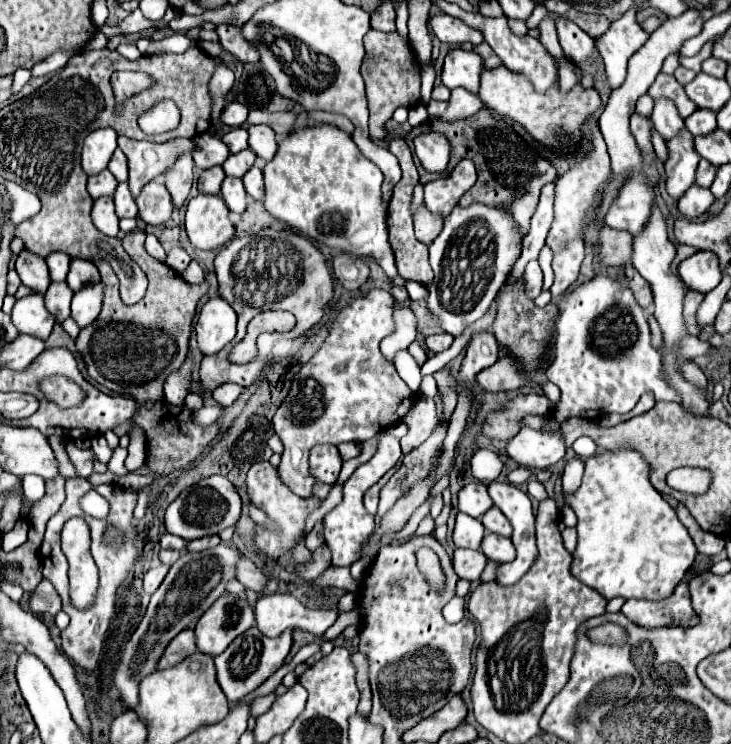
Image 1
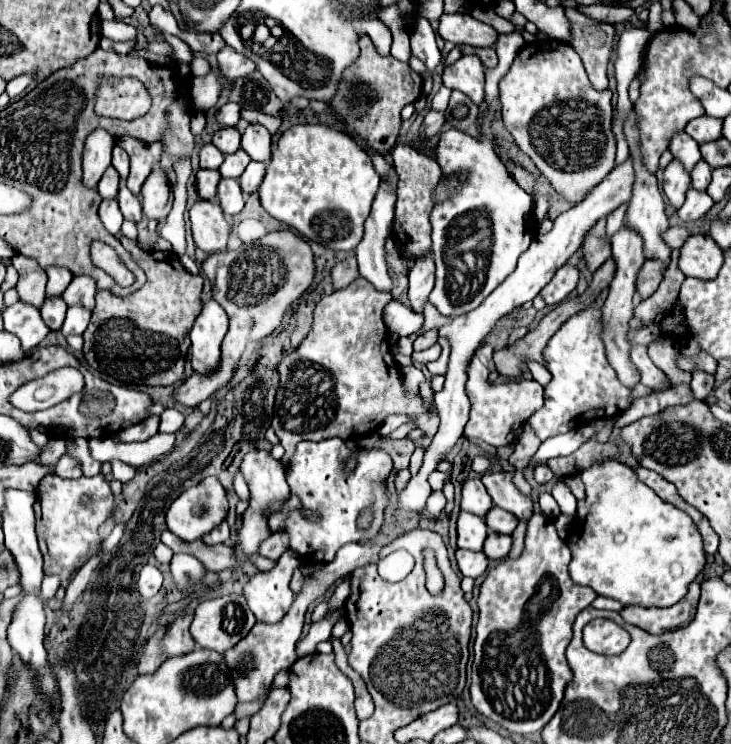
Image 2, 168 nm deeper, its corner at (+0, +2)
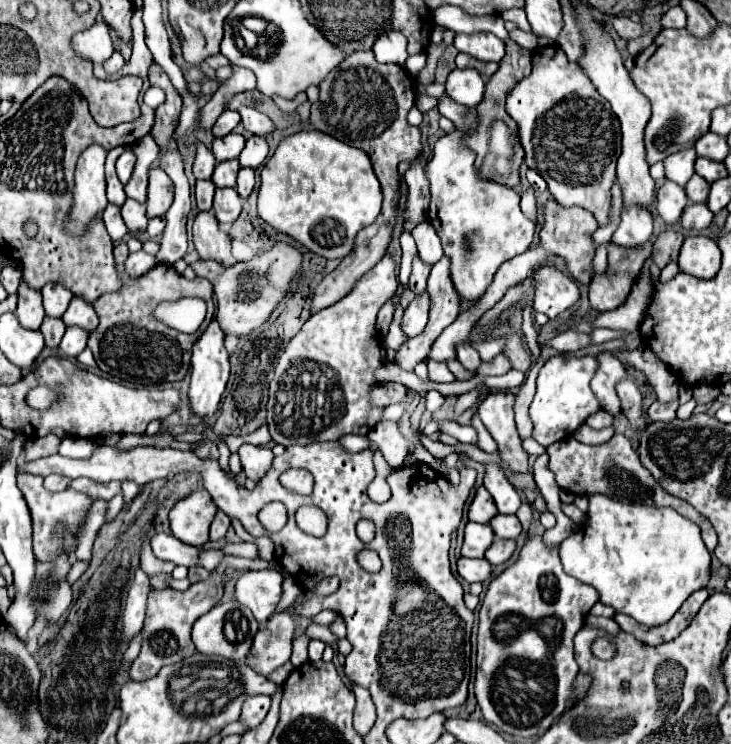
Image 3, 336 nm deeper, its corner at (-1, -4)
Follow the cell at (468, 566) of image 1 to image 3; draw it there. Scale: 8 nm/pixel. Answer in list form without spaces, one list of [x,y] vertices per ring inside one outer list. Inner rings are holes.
[[[459,558],[457,562],[457,570],[459,574],[469,582],[485,582],[491,578],[491,564],[481,558],[481,560],[473,560],[473,558]]]

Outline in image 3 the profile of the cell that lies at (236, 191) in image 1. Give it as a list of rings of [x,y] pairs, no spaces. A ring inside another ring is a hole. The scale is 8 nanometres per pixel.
[[[217,188],[215,190],[213,212],[221,224],[235,222],[237,216],[241,214],[241,206],[243,206],[243,200],[235,188]]]

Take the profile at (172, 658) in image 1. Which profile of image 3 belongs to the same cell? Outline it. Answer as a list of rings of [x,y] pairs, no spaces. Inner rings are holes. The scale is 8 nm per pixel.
[[[225,556],[221,560],[221,564],[211,572],[211,578],[207,578],[205,582],[197,582],[191,584],[187,590],[177,592],[173,588],[165,588],[165,590],[151,590],[149,592],[149,600],[147,600],[147,614],[145,614],[145,622],[143,622],[143,644],[141,644],[141,652],[135,658],[129,676],[131,680],[147,680],[153,678],[163,666],[167,664],[177,664],[183,658],[191,656],[195,652],[195,646],[191,642],[191,626],[193,622],[209,612],[223,596],[223,580],[225,580],[225,570],[234,568],[236,570],[263,570],[263,568],[279,568],[281,574],[287,578],[289,574],[279,566],[279,562],[265,562],[261,558],[255,560],[245,560],[245,558],[237,556]]]

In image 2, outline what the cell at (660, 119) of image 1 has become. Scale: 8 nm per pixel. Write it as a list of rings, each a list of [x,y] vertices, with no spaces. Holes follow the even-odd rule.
[[[676,132],[670,140],[668,150],[674,154],[674,158],[678,158],[684,168],[690,172],[694,168],[694,164],[702,158],[700,150],[698,150],[698,142],[694,138],[690,138],[686,132]]]

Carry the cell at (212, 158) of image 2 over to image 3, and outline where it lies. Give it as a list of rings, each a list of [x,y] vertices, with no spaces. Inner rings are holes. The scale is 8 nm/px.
[[[197,144],[197,156],[193,162],[193,174],[197,180],[211,180],[213,170],[215,170],[215,156],[209,148],[205,148],[203,144]]]

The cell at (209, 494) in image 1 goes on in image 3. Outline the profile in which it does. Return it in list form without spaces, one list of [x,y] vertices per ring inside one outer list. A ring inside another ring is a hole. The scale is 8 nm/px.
[[[197,490],[179,500],[169,512],[171,532],[189,546],[203,546],[209,540],[209,526],[215,518],[217,506],[207,490]]]

